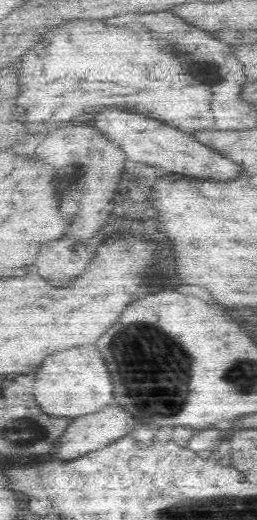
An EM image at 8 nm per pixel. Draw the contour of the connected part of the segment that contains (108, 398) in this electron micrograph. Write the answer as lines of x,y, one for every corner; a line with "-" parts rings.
93,346
87,348
67,348
47,356
35,370
33,396
39,408
53,417
73,419
91,412
97,412
113,404
113,388
109,374

